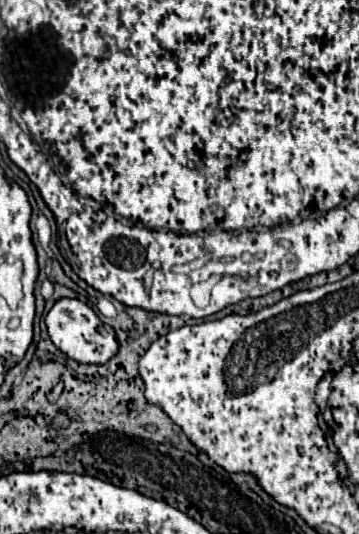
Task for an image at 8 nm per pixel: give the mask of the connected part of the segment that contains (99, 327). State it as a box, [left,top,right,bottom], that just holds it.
[46,298,118,364]

